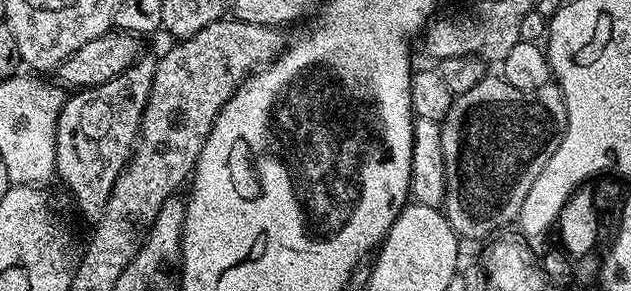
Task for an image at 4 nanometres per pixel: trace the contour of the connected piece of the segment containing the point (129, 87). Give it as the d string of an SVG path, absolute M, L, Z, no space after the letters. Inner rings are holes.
M141 56L135 64L122 71L118 76L96 85L92 88L81 88L73 92L65 100L56 124L56 172L62 184L68 188L70 196L76 200L76 205L91 219L99 218L100 212L106 207L110 199L110 191L118 179L118 175L128 165L140 135L140 124L144 118L144 108L150 99L152 80L156 70L156 61Z

